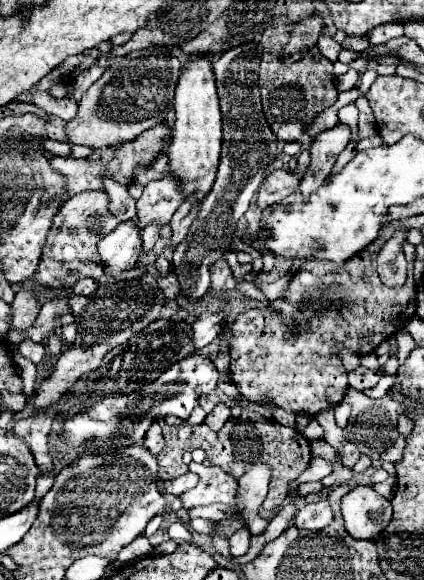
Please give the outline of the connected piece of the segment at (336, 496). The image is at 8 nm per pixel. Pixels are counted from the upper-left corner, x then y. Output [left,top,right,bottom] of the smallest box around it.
[328,485,350,515]

